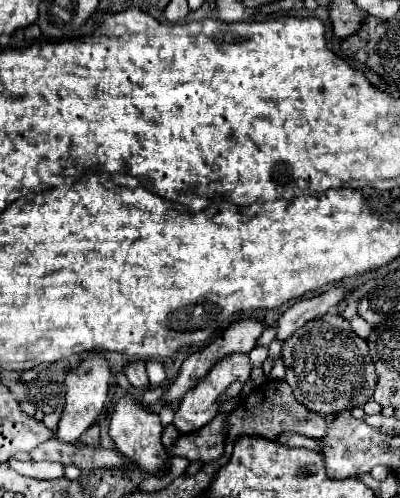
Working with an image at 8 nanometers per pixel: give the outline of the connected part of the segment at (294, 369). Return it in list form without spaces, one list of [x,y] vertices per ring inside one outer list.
[[[339,314],[319,316],[299,328],[283,344],[283,360],[287,368],[285,380],[291,386],[295,400],[319,416],[335,416],[343,410],[363,406],[373,398],[377,372],[367,342],[359,338]]]

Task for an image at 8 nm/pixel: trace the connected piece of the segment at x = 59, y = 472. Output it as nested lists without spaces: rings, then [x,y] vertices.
[[[9,460],[9,466],[19,472],[21,476],[31,476],[31,478],[39,478],[39,480],[55,480],[55,478],[63,478],[65,470],[63,464],[59,462],[19,462],[19,460]]]

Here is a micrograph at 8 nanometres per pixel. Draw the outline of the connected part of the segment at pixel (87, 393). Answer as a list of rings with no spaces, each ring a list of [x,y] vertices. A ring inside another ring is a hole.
[[[93,354],[91,358],[83,360],[79,364],[77,370],[67,374],[65,386],[67,386],[67,394],[65,394],[65,408],[59,420],[59,430],[57,430],[57,438],[61,442],[75,442],[83,436],[83,432],[97,420],[97,416],[101,414],[105,400],[107,400],[107,390],[109,390],[109,382],[111,382],[111,372],[107,366],[107,360],[101,358],[99,354]]]

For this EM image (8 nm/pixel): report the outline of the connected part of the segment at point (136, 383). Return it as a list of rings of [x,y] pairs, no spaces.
[[[131,362],[125,368],[125,376],[133,384],[133,388],[147,388],[149,386],[147,372],[145,372],[145,362]]]

